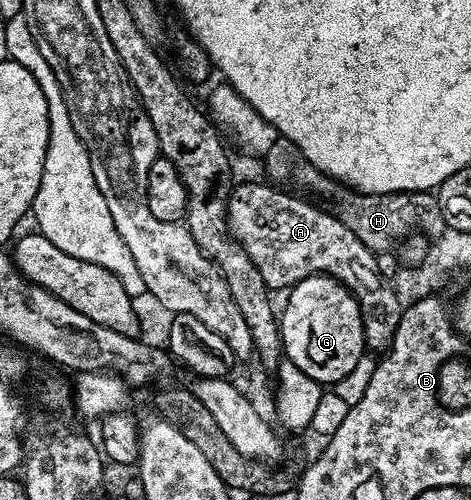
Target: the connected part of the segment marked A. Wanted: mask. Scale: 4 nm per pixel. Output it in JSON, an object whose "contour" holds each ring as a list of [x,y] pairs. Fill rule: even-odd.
{"contour":[[[268,183],[263,184],[240,185],[237,189],[235,186],[228,199],[227,219],[232,238],[244,248],[246,255],[250,255],[254,267],[258,269],[258,275],[262,275],[264,284],[269,290],[283,289],[284,291],[312,274],[333,277],[352,293],[360,305],[365,346],[369,350],[387,350],[394,339],[394,331],[398,331],[398,319],[402,308],[389,278],[384,278],[380,274],[380,265],[376,262],[379,261],[377,254],[370,252],[366,243],[362,243],[362,239],[358,239],[358,235],[354,235],[354,231],[350,231],[350,227],[346,227],[346,223],[342,223],[339,217],[327,208],[319,209],[318,206],[303,201],[303,199],[308,200],[303,196],[293,195],[283,188],[273,187]]]}

